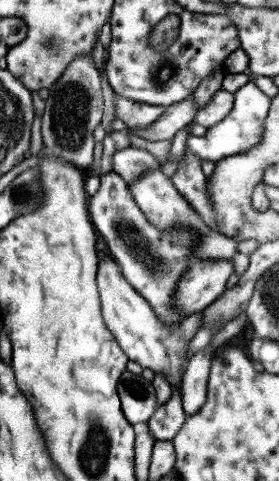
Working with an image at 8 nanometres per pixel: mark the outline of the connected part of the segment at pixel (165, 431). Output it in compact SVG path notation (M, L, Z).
M179 388L172 389L172 394L164 406L155 408L154 413L148 418L146 427L156 441L171 441L183 425L185 414L181 407Z

